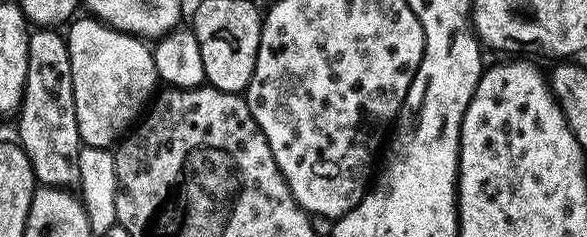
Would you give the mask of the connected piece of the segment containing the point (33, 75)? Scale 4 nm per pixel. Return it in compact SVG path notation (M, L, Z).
M37 28L30 33L27 48L27 80L23 88L21 109L16 115L19 145L31 160L33 175L41 186L76 187L80 180L79 147L82 145L79 136L79 124L75 116L75 84L71 80L71 56L66 35L57 28Z

